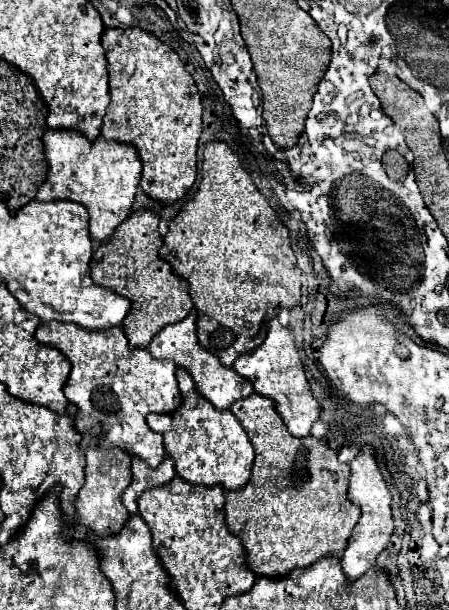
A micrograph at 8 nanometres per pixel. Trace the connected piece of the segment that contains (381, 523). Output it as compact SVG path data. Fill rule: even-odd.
M364 446L362 452L350 462L350 486L348 486L348 498L352 502L356 502L362 510L362 516L358 520L358 524L354 526L354 532L348 540L348 548L342 554L342 570L348 578L348 582L358 580L360 576L366 574L366 570L372 570L376 564L378 554L388 546L390 536L394 532L394 524L392 524L392 510L390 510L390 492L386 488L386 482L382 478L382 474L378 472L376 460L374 460L374 450L370 446Z

